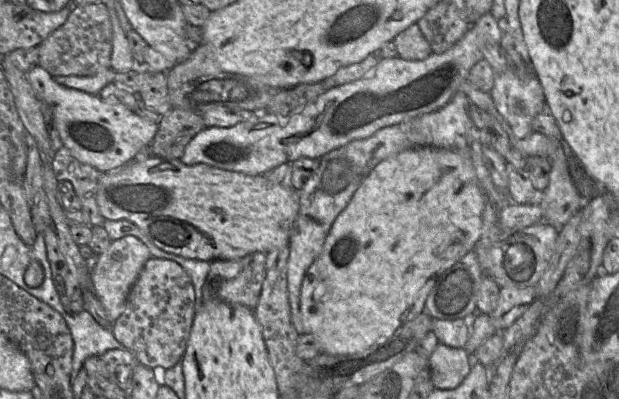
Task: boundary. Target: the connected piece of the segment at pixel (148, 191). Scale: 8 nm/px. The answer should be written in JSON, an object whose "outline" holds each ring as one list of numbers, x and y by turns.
{"outline":[[148,153,139,155,122,167,103,172,98,186,97,204,101,215,105,219,128,220,134,223,141,229,148,239,161,250,184,258,202,261,238,260,254,252,268,253,269,251,285,244,289,244,290,246,290,236,294,229,299,212,298,191,292,189,289,184,272,184,261,175,250,176,240,172,216,168,203,163,185,165,180,159,153,156]]}

